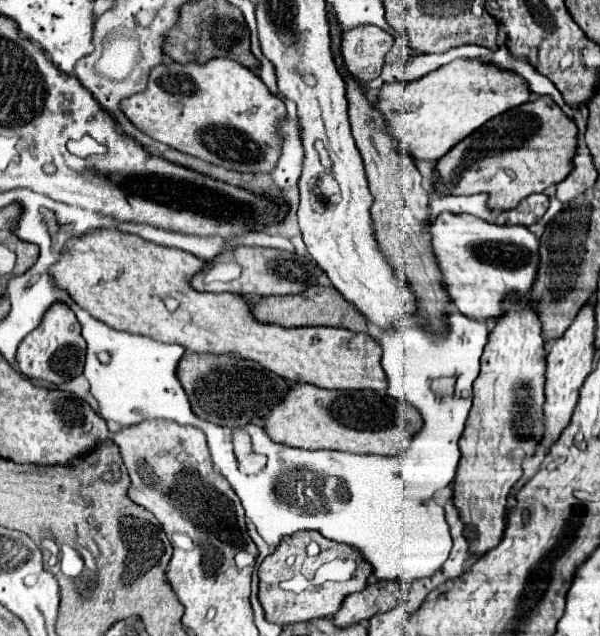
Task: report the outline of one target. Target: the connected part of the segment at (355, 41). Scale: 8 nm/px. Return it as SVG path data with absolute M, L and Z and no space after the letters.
M357 26L343 32L341 54L347 70L361 82L369 82L381 74L385 54L393 46L393 36L377 26Z

